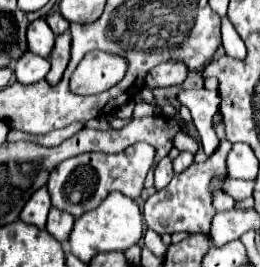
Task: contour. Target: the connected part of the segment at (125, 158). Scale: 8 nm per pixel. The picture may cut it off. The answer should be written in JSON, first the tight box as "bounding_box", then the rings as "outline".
{"bounding_box":[48,144,156,218],"outline":[[[134,144],[118,154],[82,154],[58,164],[58,168],[50,174],[48,192],[52,198],[52,206],[58,210],[70,212],[74,218],[82,216],[88,210],[94,210],[110,192],[118,190],[128,198],[138,198],[144,188],[144,178],[150,166],[154,164],[156,150],[150,144]]]}

